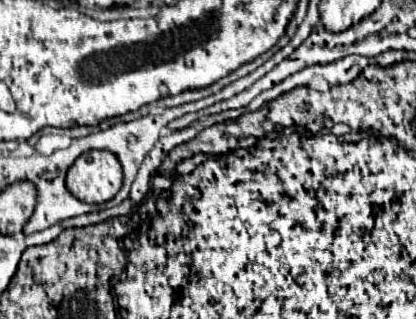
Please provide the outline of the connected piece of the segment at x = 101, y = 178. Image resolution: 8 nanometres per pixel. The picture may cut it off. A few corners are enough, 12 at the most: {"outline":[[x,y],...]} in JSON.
{"outline":[[110,151],[82,153],[66,189],[84,203],[110,201],[122,167]]}

